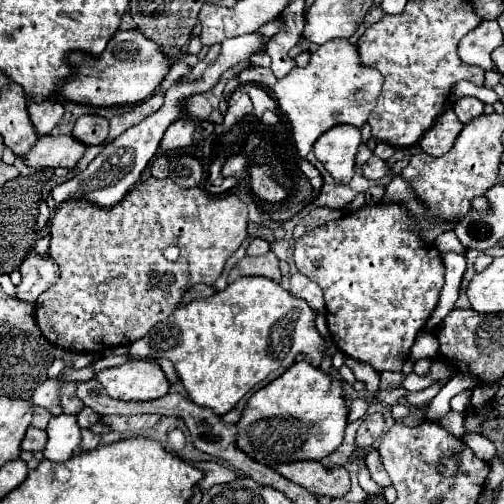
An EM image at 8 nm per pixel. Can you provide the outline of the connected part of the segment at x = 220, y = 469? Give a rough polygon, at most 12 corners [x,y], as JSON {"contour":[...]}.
{"contour":[[197,462],[203,472],[201,490],[227,484],[237,478],[217,462]]}

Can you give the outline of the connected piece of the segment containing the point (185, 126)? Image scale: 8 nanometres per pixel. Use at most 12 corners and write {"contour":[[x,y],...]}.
{"contour":[[193,118],[173,122],[161,142],[163,150],[193,142]]}

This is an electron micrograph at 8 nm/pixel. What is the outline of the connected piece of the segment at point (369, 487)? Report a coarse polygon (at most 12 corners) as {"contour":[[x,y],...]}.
{"contour":[[357,454],[359,486],[367,494],[381,494],[383,490],[373,482],[365,454]]}

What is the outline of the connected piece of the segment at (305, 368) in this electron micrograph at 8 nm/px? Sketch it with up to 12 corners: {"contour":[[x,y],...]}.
{"contour":[[301,360],[247,400],[235,444],[267,466],[343,442],[341,382]]}

